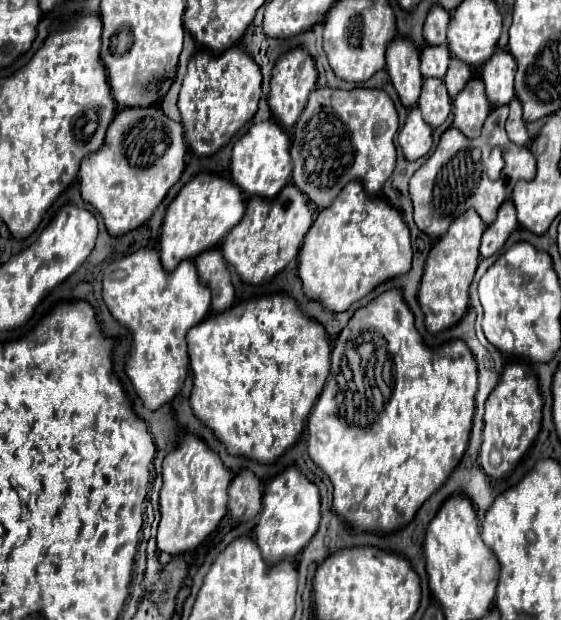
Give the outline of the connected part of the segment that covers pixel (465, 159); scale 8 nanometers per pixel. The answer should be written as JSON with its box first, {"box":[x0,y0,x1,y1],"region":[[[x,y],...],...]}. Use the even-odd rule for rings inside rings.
{"box":[410,106,536,238],"region":[[[498,106],[490,112],[486,118],[486,124],[482,128],[482,134],[474,140],[468,140],[460,130],[454,126],[448,128],[434,154],[418,168],[418,172],[410,180],[410,202],[414,208],[414,222],[416,226],[426,232],[432,238],[440,238],[446,234],[452,220],[456,220],[464,210],[474,208],[482,222],[490,226],[496,220],[496,210],[500,208],[500,202],[506,202],[514,190],[514,184],[518,180],[532,180],[536,174],[536,160],[528,148],[518,148],[512,144],[506,136],[504,122],[508,118],[508,106]],[[494,146],[500,146],[506,152],[506,168],[500,176],[500,180],[490,182],[486,176],[482,158],[492,152]]]}

